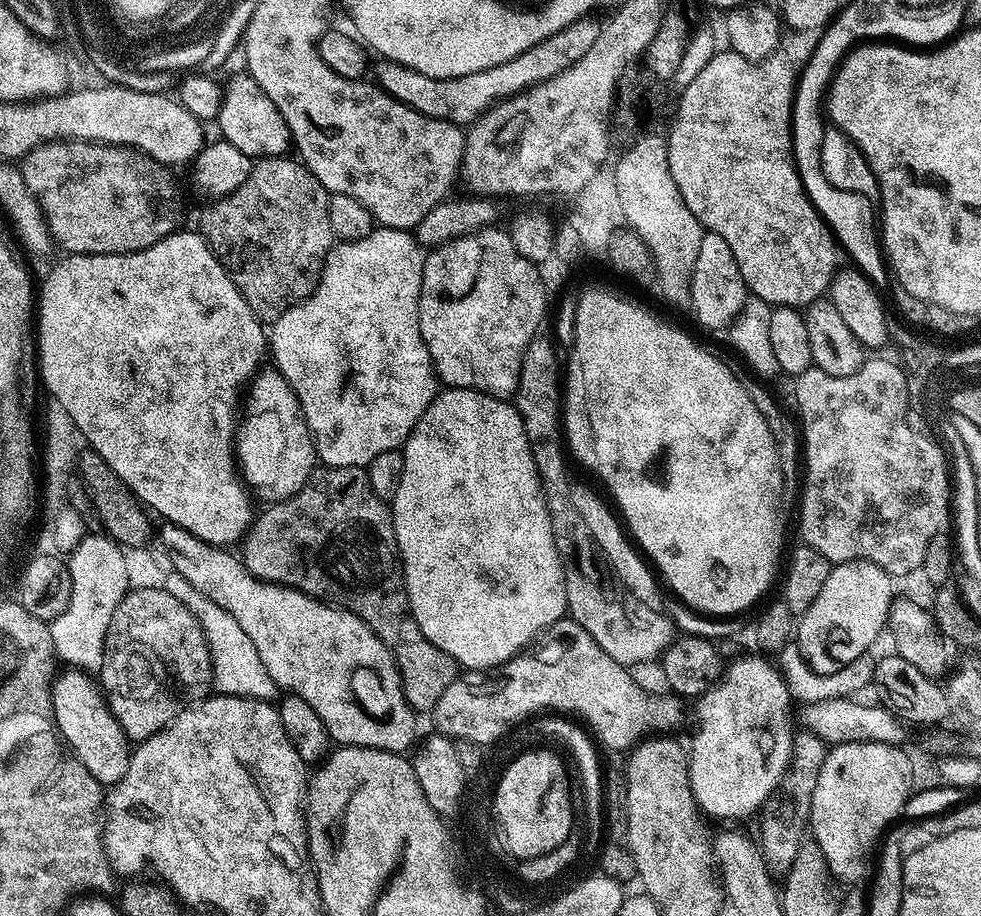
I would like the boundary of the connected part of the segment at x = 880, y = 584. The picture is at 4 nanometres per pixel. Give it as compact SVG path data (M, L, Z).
M851 560L833 566L826 583L822 585L822 591L818 593L818 598L810 602L807 610L799 613L798 623L794 628L794 644L800 647L802 660L818 675L829 676L836 670L841 670L854 658L867 653L872 648L871 644L879 638L880 631L884 632L888 624L888 612L894 601L892 584L894 584L893 577L889 576L886 570L874 566L874 562Z

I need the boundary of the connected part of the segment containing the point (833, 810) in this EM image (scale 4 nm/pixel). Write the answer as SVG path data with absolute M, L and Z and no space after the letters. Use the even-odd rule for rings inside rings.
M874 741L838 744L827 749L809 810L810 836L822 850L822 858L826 858L826 866L832 871L833 877L837 881L845 880L848 886L859 885L856 883L873 871L874 857L882 837L889 831L887 828L899 818L908 795L913 795L912 756L903 750L903 747L894 744Z

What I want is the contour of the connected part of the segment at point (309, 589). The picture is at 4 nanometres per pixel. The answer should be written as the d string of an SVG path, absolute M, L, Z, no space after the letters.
M313 467L310 478L306 478L302 490L298 490L293 496L285 500L269 503L265 508L268 509L261 516L259 513L253 519L252 523L248 526L246 535L243 537L242 545L244 544L244 552L242 551L242 559L244 565L260 580L268 580L271 584L283 584L285 588L297 588L299 592L305 592L308 596L315 596L317 600L325 601L338 608L345 608L347 612L353 612L355 616L362 618L362 622L370 624L380 639L385 641L392 650L392 656L396 659L396 665L400 671L400 681L412 711L417 714L423 714L423 712L431 713L436 707L438 698L442 698L442 694L446 694L446 686L450 686L450 682L456 680L458 665L454 658L450 658L450 654L438 650L438 646L434 646L434 642L430 642L430 638L426 638L426 634L422 634L418 622L412 617L410 602L406 594L406 586L404 585L404 565L400 562L400 551L398 550L398 542L394 534L394 526L392 525L392 509L385 501L378 498L378 494L374 494L374 486L370 486L367 467Z

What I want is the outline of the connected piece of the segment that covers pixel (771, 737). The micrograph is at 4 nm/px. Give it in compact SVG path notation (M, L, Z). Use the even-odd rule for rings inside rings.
M755 655L729 663L720 683L697 703L700 725L688 752L688 777L696 806L708 818L755 817L779 787L792 760L794 727L788 722L788 688L771 659Z

